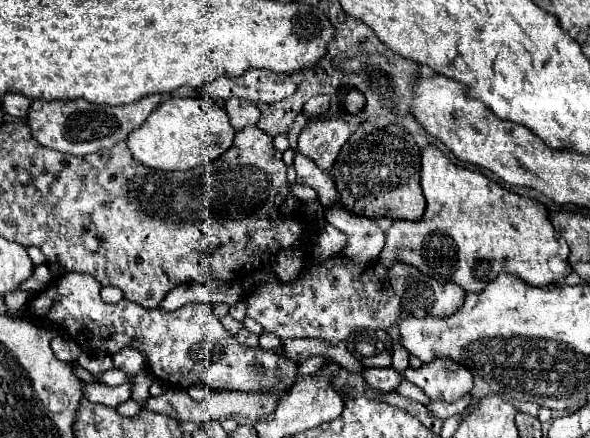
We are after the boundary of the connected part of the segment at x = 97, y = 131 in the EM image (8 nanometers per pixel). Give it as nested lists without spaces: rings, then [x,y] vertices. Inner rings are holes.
[[[152,95],[152,97],[144,97],[130,105],[122,105],[122,107],[96,105],[96,103],[88,103],[84,99],[72,99],[72,101],[36,99],[30,105],[26,123],[30,127],[32,137],[38,143],[42,143],[44,147],[50,147],[50,149],[56,149],[62,153],[70,153],[70,155],[88,155],[88,153],[96,153],[100,149],[108,149],[108,147],[116,145],[118,141],[124,141],[132,129],[142,125],[142,121],[160,103],[160,99],[162,97]]]

